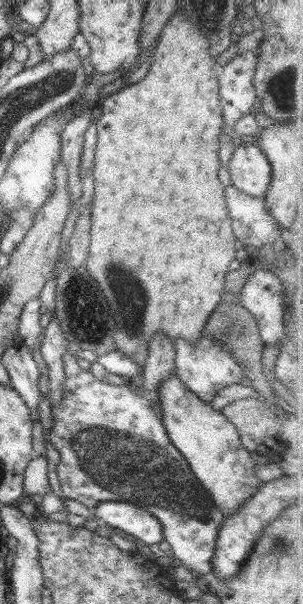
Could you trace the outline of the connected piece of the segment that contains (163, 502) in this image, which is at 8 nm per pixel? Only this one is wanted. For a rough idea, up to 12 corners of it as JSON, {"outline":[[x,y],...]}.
{"outline":[[75,354],[44,434],[61,492],[144,508],[211,572],[226,516],[149,398]]}

